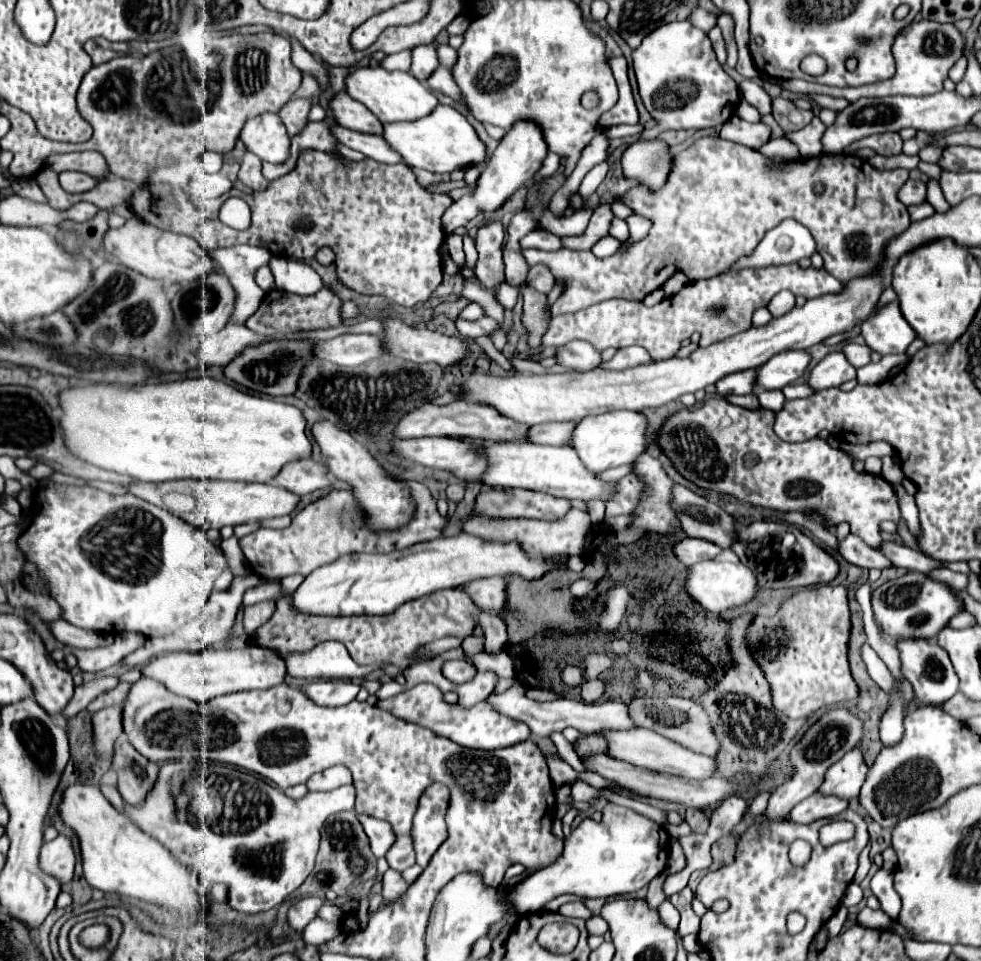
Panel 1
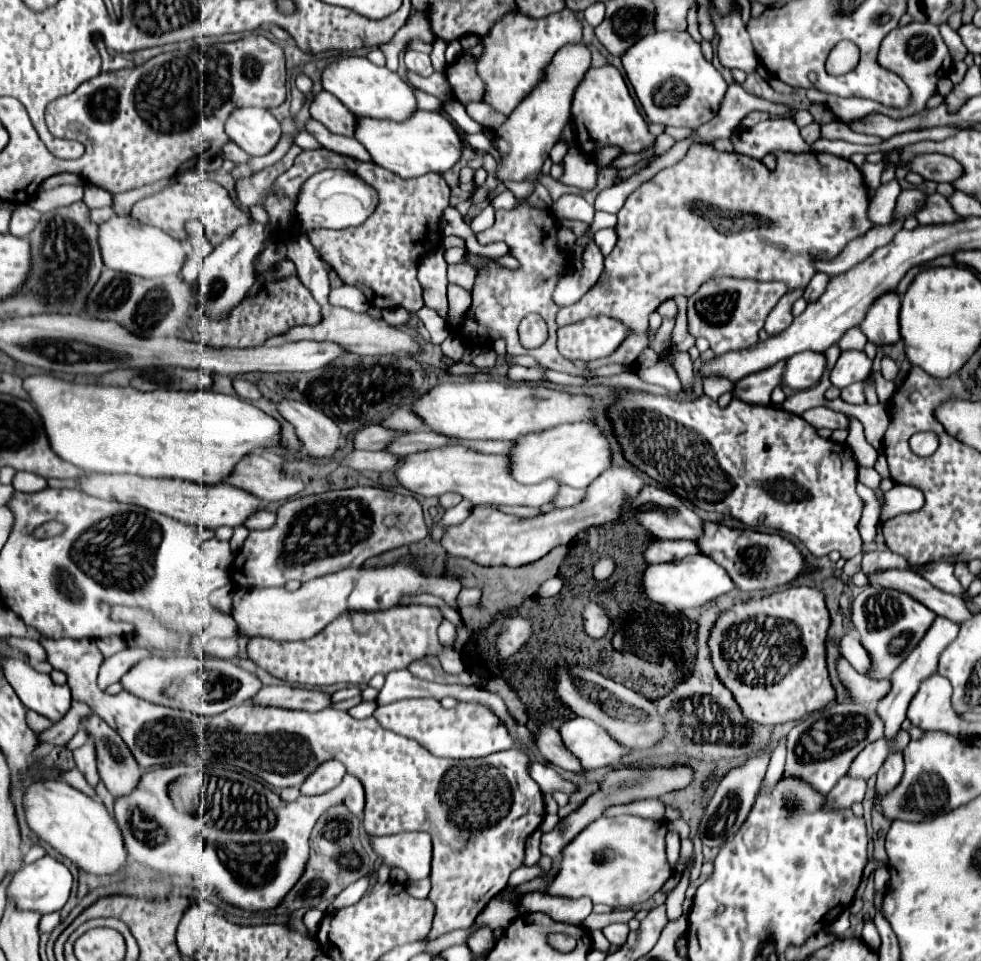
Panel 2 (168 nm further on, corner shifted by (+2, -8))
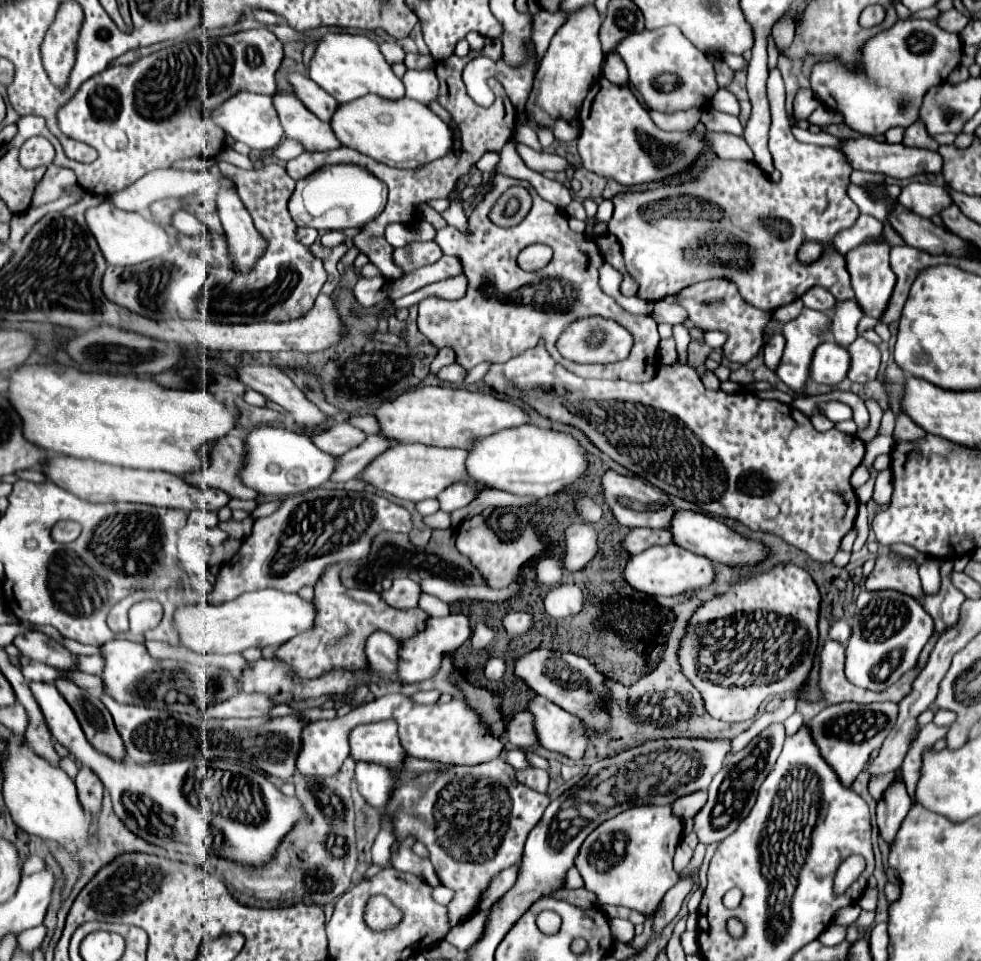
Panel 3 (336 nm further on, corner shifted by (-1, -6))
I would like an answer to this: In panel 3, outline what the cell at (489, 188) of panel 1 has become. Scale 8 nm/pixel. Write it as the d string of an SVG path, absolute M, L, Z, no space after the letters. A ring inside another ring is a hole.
M585 5L567 15L567 21L553 35L549 49L541 59L541 67L535 75L533 91L529 95L525 109L531 121L551 127L553 121L559 117L563 117L565 121L573 121L579 115L581 103L593 81L599 79L601 63L605 59L597 37L599 27L601 27L601 15L597 13L595 5Z

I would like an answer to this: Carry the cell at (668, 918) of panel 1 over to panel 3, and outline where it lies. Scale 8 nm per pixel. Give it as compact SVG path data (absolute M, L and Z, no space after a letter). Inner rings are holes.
M689 875L689 877L679 879L679 883L665 893L665 897L663 897L663 901L661 901L661 905L659 905L659 909L657 909L655 917L653 917L653 923L655 923L655 931L657 931L657 933L659 933L671 919L675 919L675 915L677 915L679 909L681 909L683 899L691 893L693 885L695 885L695 879L693 879L693 875Z

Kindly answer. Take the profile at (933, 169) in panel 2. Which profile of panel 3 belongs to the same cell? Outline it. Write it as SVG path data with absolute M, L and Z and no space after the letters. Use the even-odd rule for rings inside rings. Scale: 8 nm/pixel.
M859 137L859 139L847 139L839 147L839 151L845 155L847 163L853 169L859 171L869 171L869 173L883 173L893 179L909 179L919 173L939 173L941 171L941 155L929 149L919 149L919 147L905 147L901 143L891 145L891 143L879 143L873 137Z

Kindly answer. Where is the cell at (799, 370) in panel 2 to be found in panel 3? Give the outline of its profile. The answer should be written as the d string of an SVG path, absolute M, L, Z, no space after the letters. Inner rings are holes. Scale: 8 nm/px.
M825 341L817 347L811 363L811 379L825 385L837 385L847 377L851 365L849 351L835 341Z

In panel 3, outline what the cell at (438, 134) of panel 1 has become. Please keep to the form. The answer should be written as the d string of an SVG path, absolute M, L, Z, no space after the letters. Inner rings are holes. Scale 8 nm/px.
M365 95L337 105L329 121L341 145L373 157L379 163L399 169L417 169L451 151L451 131L427 105L413 99L385 99Z

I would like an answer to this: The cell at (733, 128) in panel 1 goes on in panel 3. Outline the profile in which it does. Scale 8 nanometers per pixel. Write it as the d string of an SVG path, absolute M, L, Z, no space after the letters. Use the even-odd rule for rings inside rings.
M799 89L793 101L793 121L791 125L795 125L795 121L803 121L807 119L817 107L821 105L821 99L817 97L817 93L813 89Z

